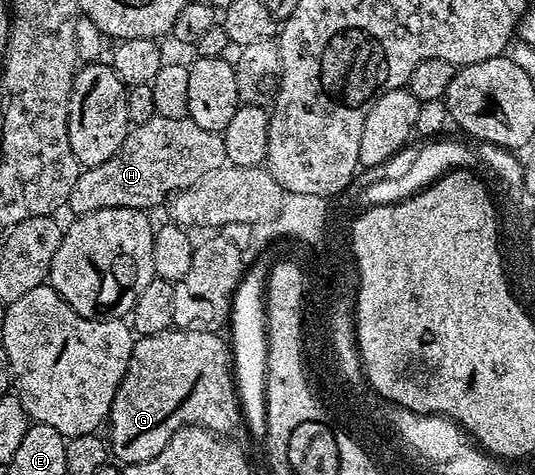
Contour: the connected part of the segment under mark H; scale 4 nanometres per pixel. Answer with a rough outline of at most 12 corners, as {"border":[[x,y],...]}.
{"border":[[189,116],[130,128],[82,168],[73,215],[153,211],[226,164]]}

